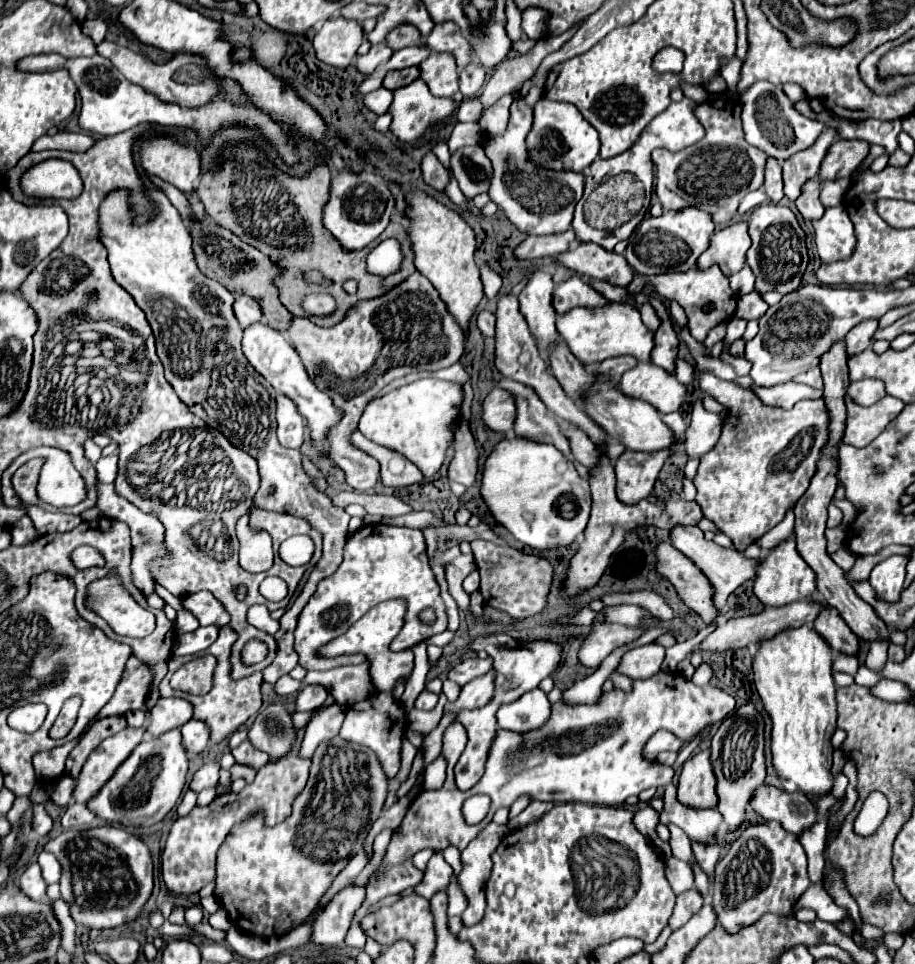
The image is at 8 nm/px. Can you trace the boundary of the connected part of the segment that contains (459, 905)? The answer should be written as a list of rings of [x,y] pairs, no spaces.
[[[455,876],[451,878],[451,884],[447,886],[447,894],[449,894],[449,910],[447,910],[447,914],[449,916],[461,916],[463,910],[467,908],[467,898],[459,890]]]

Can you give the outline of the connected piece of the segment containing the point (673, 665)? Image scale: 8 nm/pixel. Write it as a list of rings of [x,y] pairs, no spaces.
[[[711,624],[707,628],[703,628],[701,632],[697,633],[693,638],[682,643],[676,643],[674,646],[666,649],[665,660],[661,666],[661,670],[668,673],[677,671],[677,665],[680,660],[685,659],[699,642],[703,641],[705,634],[709,634],[717,624]]]

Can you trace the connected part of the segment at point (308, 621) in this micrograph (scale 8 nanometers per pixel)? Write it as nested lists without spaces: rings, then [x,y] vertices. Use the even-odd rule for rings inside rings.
[[[369,524],[359,528],[355,534],[349,536],[347,544],[345,544],[345,554],[343,554],[343,562],[339,566],[339,570],[327,578],[323,578],[315,590],[315,594],[311,596],[311,600],[307,602],[307,606],[303,608],[301,616],[299,616],[299,624],[295,630],[295,650],[299,654],[299,664],[305,670],[331,670],[337,666],[347,666],[347,664],[361,664],[365,662],[364,654],[343,655],[339,658],[321,658],[317,652],[317,648],[325,646],[329,640],[337,638],[339,634],[347,632],[347,628],[357,622],[365,612],[369,612],[375,604],[385,602],[385,600],[407,600],[409,608],[405,614],[405,624],[403,630],[397,634],[397,638],[391,642],[391,650],[407,650],[413,648],[415,644],[447,630],[447,610],[445,604],[441,600],[439,594],[439,584],[435,580],[435,574],[429,566],[429,558],[427,558],[427,546],[425,546],[425,538],[421,530],[413,530],[413,528],[405,528],[405,526],[387,526],[387,524]],[[433,606],[437,612],[437,622],[433,626],[423,626],[421,622],[417,622],[417,614],[427,608]]]

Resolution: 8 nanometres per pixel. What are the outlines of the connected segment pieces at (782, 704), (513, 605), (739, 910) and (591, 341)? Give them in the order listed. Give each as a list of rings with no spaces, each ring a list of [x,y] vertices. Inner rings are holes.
[[[807,626],[779,632],[775,638],[761,642],[753,672],[763,708],[773,722],[771,754],[777,776],[791,780],[799,790],[819,800],[829,794],[835,782],[831,774],[831,736],[837,728],[837,704],[827,642]]]
[[[485,540],[471,542],[477,570],[481,574],[479,592],[485,598],[485,606],[491,606],[499,612],[505,612],[511,618],[527,618],[539,614],[545,608],[545,598],[551,588],[553,566],[549,560],[533,554],[525,554],[511,546],[497,546]]]
[[[775,822],[749,826],[715,866],[711,890],[717,926],[721,926],[727,934],[735,934],[735,930],[751,926],[767,912],[781,916],[793,914],[797,900],[809,884],[807,856],[793,834],[787,834]]]
[[[617,304],[603,306],[603,310],[587,310],[587,308],[573,308],[571,312],[557,318],[557,330],[561,338],[567,342],[573,356],[583,362],[585,366],[599,364],[611,356],[631,354],[639,362],[649,362],[649,354],[653,350],[653,330],[649,330],[637,308],[631,304]]]

